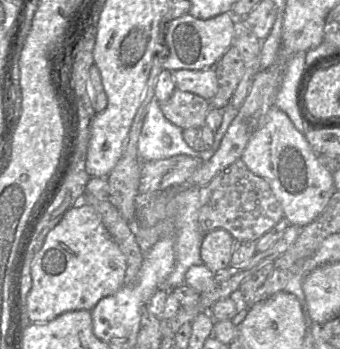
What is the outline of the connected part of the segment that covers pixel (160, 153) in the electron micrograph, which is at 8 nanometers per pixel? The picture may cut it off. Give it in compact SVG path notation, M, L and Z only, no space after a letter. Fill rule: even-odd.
M153 98L147 107L142 130L138 139L138 155L143 162L168 159L177 155L188 155L204 159L206 153L197 152L185 142L180 127L166 119L160 103ZM168 135L172 139L170 146L165 146L162 138Z

